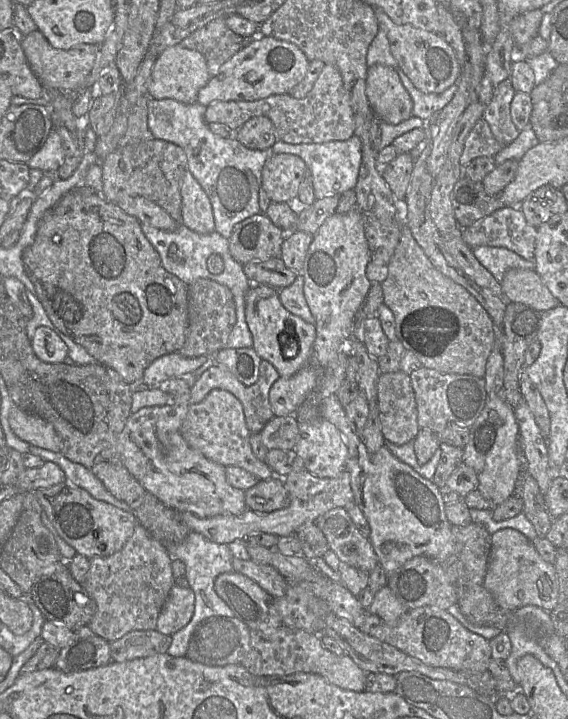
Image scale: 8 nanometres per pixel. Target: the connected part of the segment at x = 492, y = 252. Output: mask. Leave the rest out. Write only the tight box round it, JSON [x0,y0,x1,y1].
[472,246,535,284]

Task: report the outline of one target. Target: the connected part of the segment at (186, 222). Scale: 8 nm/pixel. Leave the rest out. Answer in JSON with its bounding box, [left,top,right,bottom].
[180,169,215,234]

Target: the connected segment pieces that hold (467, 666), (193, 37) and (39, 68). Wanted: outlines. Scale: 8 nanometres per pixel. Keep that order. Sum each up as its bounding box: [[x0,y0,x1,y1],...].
[[359,607,491,671],[179,16,246,77],[20,29,100,93]]

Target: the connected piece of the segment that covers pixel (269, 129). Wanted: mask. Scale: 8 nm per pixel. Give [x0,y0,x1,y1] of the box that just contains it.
[234,116,277,151]

